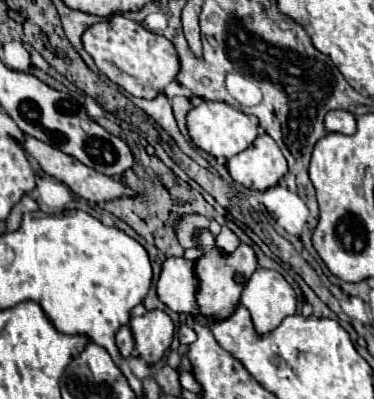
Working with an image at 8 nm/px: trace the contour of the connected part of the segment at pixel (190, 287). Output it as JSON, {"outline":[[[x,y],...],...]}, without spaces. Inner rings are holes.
{"outline":[[[168,258],[162,266],[160,280],[156,284],[156,292],[160,300],[174,312],[194,314],[196,320],[204,322],[198,316],[196,308],[196,290],[198,278],[194,274],[194,262],[186,258]]]}

